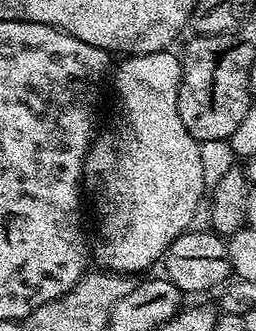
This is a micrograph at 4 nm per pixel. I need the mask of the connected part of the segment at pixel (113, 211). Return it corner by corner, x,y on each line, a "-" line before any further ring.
162,51
159,53
139,53
129,55
124,58
121,66
114,68
111,73
111,85
117,92
117,118
113,121
110,129
105,129
96,134
95,140
89,146
89,152
85,155
85,168
83,170
83,185
86,190
93,192
93,205
97,208
97,213
101,216
101,222
97,225
97,253
95,249
95,261
97,257
98,266
106,270
122,275
134,275
141,273
144,269
149,269
153,264
160,262
165,253
169,250
169,245
181,233
190,228
193,216
197,213
197,208
202,208
203,198
207,190
203,183
203,163
199,160
200,144
193,138
191,131
183,127
183,119
179,119
179,107
177,106
177,92
181,86
181,57
173,54
173,51

